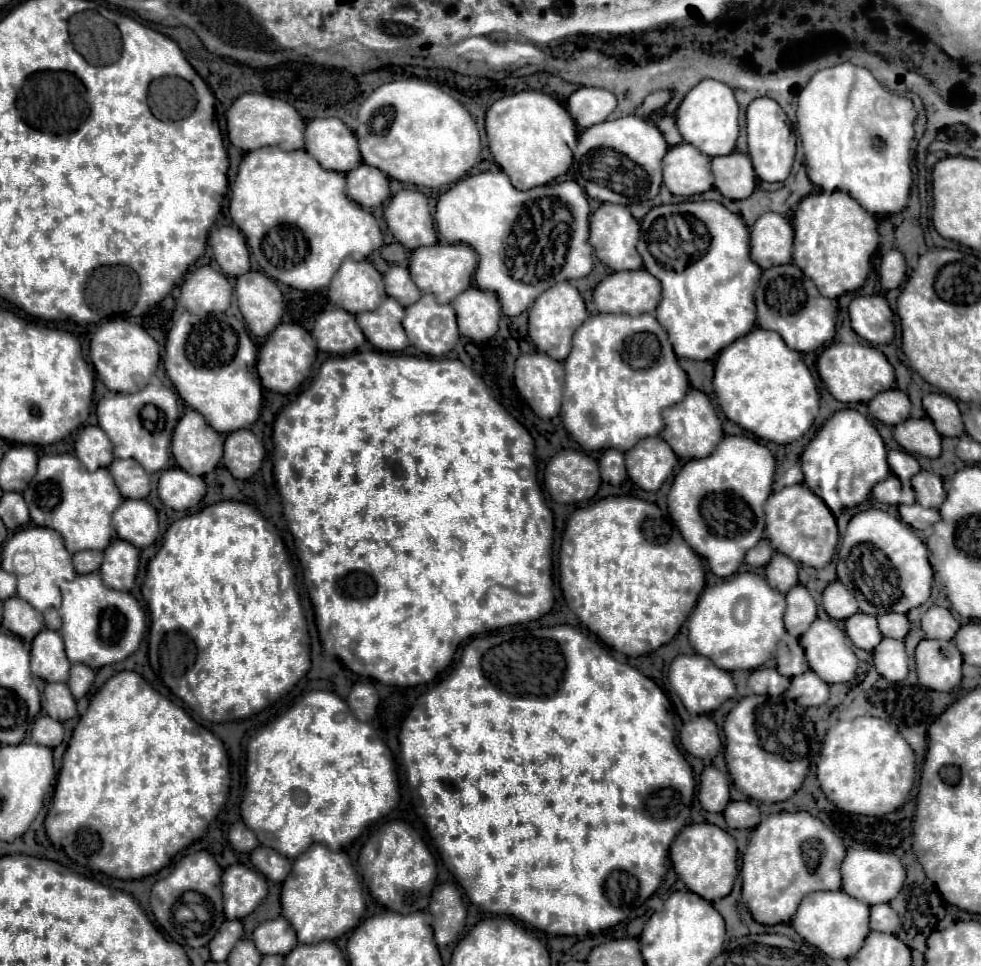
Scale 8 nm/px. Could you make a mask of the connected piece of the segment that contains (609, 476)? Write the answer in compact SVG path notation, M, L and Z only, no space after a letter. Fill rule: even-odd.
M605 450L601 460L599 460L599 468L601 468L601 480L613 486L619 486L625 478L627 478L627 470L625 470L625 454L621 450Z

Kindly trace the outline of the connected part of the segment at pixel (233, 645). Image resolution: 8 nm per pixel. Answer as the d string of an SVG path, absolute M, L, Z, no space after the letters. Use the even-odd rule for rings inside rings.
M223 500L213 506L203 508L201 512L189 514L181 520L175 520L165 532L163 546L159 548L155 558L151 558L151 562L147 564L147 574L145 574L141 592L143 592L143 596L149 604L149 612L151 612L151 632L149 632L151 634L149 636L151 668L163 680L163 684L169 686L169 690L173 694L177 694L187 706L191 706L195 712L199 712L205 720L231 722L231 720L241 720L241 718L253 716L253 714L261 712L263 708L267 708L269 704L277 702L281 698L281 694L289 692L311 668L309 632L307 632L307 622L296 590L289 555L277 528L273 524L269 524L259 510L252 505L235 502L235 500Z

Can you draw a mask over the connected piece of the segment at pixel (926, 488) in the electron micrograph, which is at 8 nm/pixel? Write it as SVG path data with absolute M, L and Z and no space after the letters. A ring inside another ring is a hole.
M921 470L919 474L915 474L911 484L913 484L913 490L917 492L917 502L921 506L925 506L925 508L939 508L943 504L943 498L945 498L943 482L933 472Z

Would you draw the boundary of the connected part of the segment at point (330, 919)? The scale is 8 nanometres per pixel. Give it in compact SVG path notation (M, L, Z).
M323 844L309 846L307 852L295 858L293 870L283 882L281 908L283 916L295 926L301 944L315 944L325 938L335 940L353 930L365 912L365 902L349 856L345 852L331 852Z

